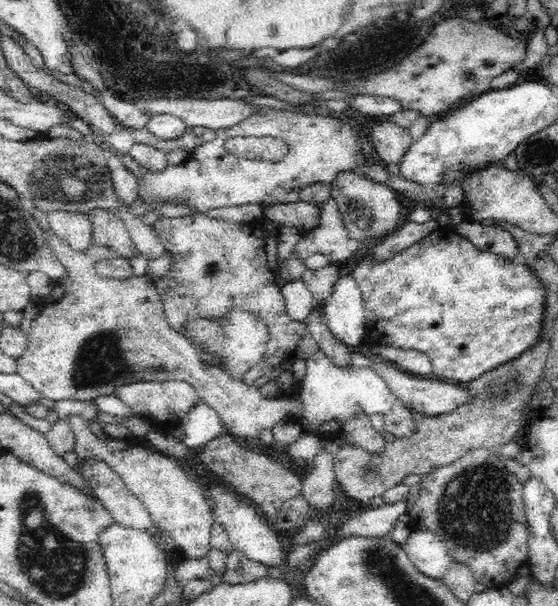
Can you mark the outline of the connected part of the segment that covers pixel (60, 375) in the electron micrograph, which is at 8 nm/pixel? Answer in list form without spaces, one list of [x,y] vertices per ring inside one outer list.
[[[44,231],[44,239],[50,245],[50,251],[58,257],[60,265],[68,271],[66,277],[60,281],[54,281],[54,291],[40,299],[44,305],[38,313],[38,319],[32,323],[32,331],[28,335],[28,347],[18,357],[18,375],[22,375],[36,393],[42,395],[42,399],[50,399],[54,403],[58,401],[82,401],[88,403],[104,395],[114,395],[120,385],[134,383],[134,381],[186,381],[190,383],[198,395],[200,401],[210,405],[224,421],[224,427],[234,437],[252,439],[258,443],[258,435],[262,429],[272,429],[280,419],[286,415],[300,415],[302,405],[300,401],[286,399],[266,399],[256,387],[234,381],[224,369],[204,363],[196,351],[196,347],[176,329],[170,327],[170,323],[164,317],[164,303],[156,289],[156,283],[152,283],[148,277],[132,277],[130,281],[122,279],[106,279],[100,273],[96,273],[96,263],[100,261],[120,261],[120,257],[102,245],[94,245],[88,251],[74,251],[66,241],[62,241],[56,233]]]

